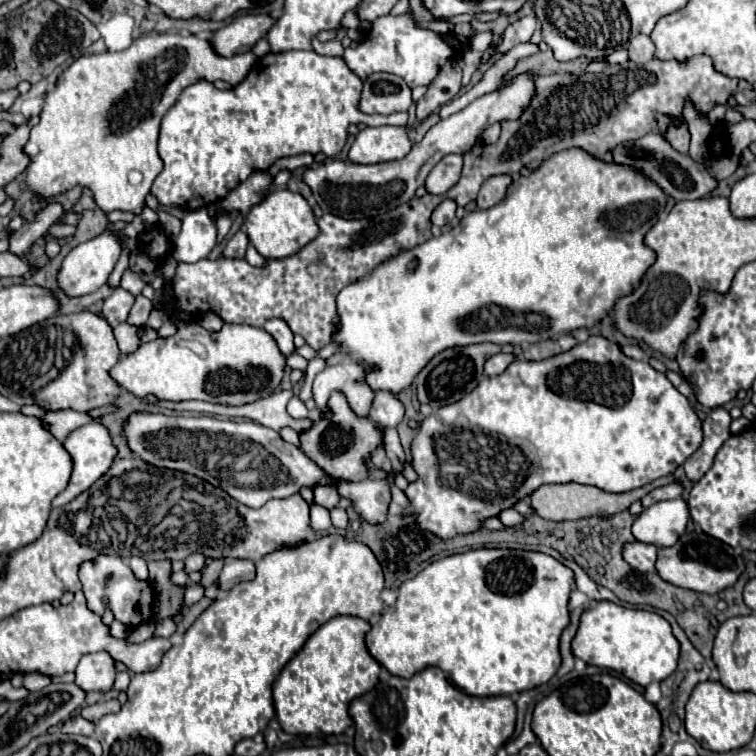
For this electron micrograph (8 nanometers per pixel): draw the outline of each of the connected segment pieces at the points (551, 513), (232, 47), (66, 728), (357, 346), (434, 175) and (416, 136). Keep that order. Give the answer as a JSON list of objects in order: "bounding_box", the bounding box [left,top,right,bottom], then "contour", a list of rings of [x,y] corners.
[{"bounding_box":[529,475,673,521],"contour":[[[673,475],[661,477],[653,483],[647,483],[635,491],[627,491],[627,493],[605,493],[597,487],[587,487],[587,485],[579,485],[579,483],[565,483],[565,485],[541,485],[539,489],[535,489],[529,495],[529,503],[535,509],[535,513],[543,519],[551,519],[551,521],[565,521],[565,519],[583,519],[583,517],[611,517],[615,513],[621,513],[625,509],[629,509],[631,503],[639,501],[641,497],[645,497],[647,493],[651,493],[653,489],[667,485],[673,481]]]},{"bounding_box":[211,15,275,57],"contour":[[[245,15],[233,19],[229,25],[213,33],[211,45],[223,57],[233,57],[237,53],[247,53],[253,45],[267,35],[275,25],[275,19],[269,15]]]},{"bounding_box":[61,715,95,735],"contour":[[[75,715],[61,725],[61,731],[63,733],[73,733],[73,735],[93,735],[95,725],[87,719],[83,719],[81,715]]]},{"bounding_box":[333,147,669,393],"contour":[[[573,147],[567,151],[561,151],[559,155],[551,155],[551,159],[545,159],[529,177],[521,177],[511,183],[505,199],[497,203],[491,209],[485,211],[471,211],[467,213],[459,225],[451,231],[445,231],[439,237],[431,237],[423,245],[417,245],[409,251],[399,253],[397,257],[381,263],[371,275],[363,277],[355,285],[347,285],[337,295],[337,309],[341,319],[341,331],[333,335],[333,341],[339,341],[349,349],[353,357],[363,359],[367,365],[367,383],[373,391],[385,389],[391,393],[399,393],[401,389],[409,387],[413,383],[413,377],[429,363],[433,355],[439,351],[445,351],[447,347],[463,347],[471,343],[495,343],[495,345],[519,345],[519,343],[537,343],[543,339],[551,339],[559,333],[569,333],[573,329],[589,329],[595,323],[607,319],[611,311],[615,309],[615,303],[623,295],[631,295],[635,287],[639,287],[639,279],[647,273],[647,267],[655,263],[655,251],[643,243],[643,237],[647,231],[655,225],[651,221],[657,221],[659,211],[665,209],[669,197],[665,191],[659,191],[657,183],[651,183],[643,171],[635,171],[635,167],[623,167],[619,163],[605,163],[601,159],[595,159],[593,155],[587,155],[587,151]]]},{"bounding_box":[425,155,463,195],"contour":[[[445,155],[429,173],[427,181],[425,181],[425,189],[427,193],[433,195],[443,195],[445,191],[449,191],[461,175],[463,169],[463,157],[461,155]]]},{"bounding_box":[409,113,439,143],"contour":[[[433,113],[429,119],[425,119],[419,127],[413,127],[411,131],[409,131],[409,137],[411,137],[411,141],[415,141],[415,143],[419,143],[419,139],[423,139],[423,135],[435,125],[439,121],[439,115],[437,113]]]}]

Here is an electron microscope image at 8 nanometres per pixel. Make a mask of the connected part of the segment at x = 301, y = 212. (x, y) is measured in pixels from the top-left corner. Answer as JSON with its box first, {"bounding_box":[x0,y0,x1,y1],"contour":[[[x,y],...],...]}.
{"bounding_box":[245,189,319,259],"contour":[[[275,189],[259,205],[253,205],[251,211],[245,215],[245,229],[251,245],[265,259],[291,257],[295,255],[295,251],[303,249],[309,241],[313,241],[319,233],[319,227],[307,201],[299,193],[291,193],[287,189]]]}

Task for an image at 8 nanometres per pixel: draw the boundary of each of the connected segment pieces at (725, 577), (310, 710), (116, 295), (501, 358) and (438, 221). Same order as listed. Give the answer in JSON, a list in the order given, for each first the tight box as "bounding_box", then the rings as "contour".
[{"bounding_box":[657,529,745,593],"contour":[[[695,529],[691,533],[685,533],[673,547],[663,547],[659,549],[657,555],[657,573],[671,585],[699,591],[699,593],[719,593],[727,587],[733,587],[737,579],[745,571],[745,563],[739,551],[733,547],[705,535],[703,531]]]},{"bounding_box":[273,617,381,735],"contour":[[[333,617],[321,625],[301,647],[301,651],[283,667],[273,685],[273,703],[277,721],[285,733],[325,733],[339,735],[351,727],[349,703],[375,687],[381,665],[365,647],[365,633],[371,625],[359,617]]]},{"bounding_box":[103,287,135,327],"contour":[[[117,287],[113,291],[113,295],[109,299],[105,299],[105,305],[103,305],[103,315],[105,315],[107,323],[111,327],[117,327],[119,323],[127,321],[133,303],[135,303],[135,295]]]},{"bounding_box":[483,353,515,377],"contour":[[[497,353],[497,355],[493,355],[493,357],[489,357],[489,359],[487,359],[487,363],[485,363],[485,367],[483,367],[483,373],[485,373],[487,377],[499,375],[499,373],[503,373],[503,371],[509,367],[509,363],[511,363],[511,361],[515,361],[515,355]]]},{"bounding_box":[431,199,457,227],"contour":[[[445,199],[445,201],[433,211],[433,217],[431,217],[433,225],[437,225],[437,227],[445,227],[449,221],[455,219],[455,209],[457,209],[455,201]]]}]

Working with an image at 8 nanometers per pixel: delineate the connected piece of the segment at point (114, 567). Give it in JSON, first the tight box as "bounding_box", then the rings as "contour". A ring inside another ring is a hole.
{"bounding_box":[79,555,153,627],"contour":[[[99,555],[95,561],[87,561],[79,569],[79,579],[83,583],[83,593],[87,597],[87,607],[93,613],[103,615],[105,607],[101,603],[101,597],[109,597],[109,609],[113,611],[115,619],[125,623],[127,627],[137,627],[139,623],[147,621],[153,617],[151,613],[151,603],[153,603],[153,591],[147,581],[137,581],[133,571],[127,567],[127,561],[121,557],[111,557],[111,555]],[[109,577],[109,581],[107,581]]]}

